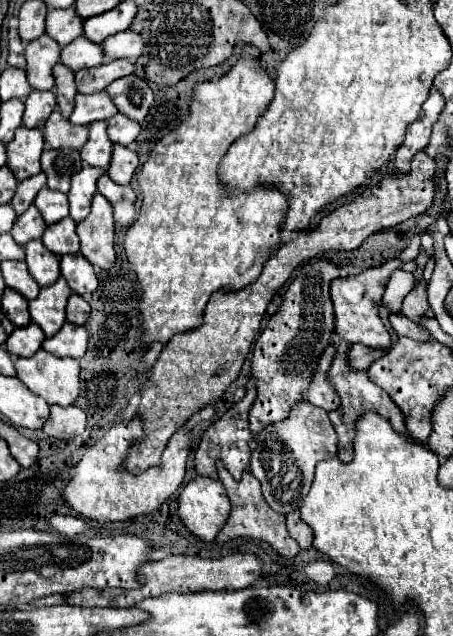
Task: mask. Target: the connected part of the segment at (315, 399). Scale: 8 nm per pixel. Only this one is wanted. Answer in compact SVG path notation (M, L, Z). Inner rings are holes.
M330 343L326 349L324 349L324 355L320 355L318 359L318 365L316 365L316 371L312 375L312 383L308 385L308 389L304 391L304 399L314 403L316 407L322 407L326 411L334 411L338 409L340 405L340 397L336 395L336 391L326 383L326 375L328 375L328 369L332 365L332 359L334 359L334 353L336 353L336 345Z

